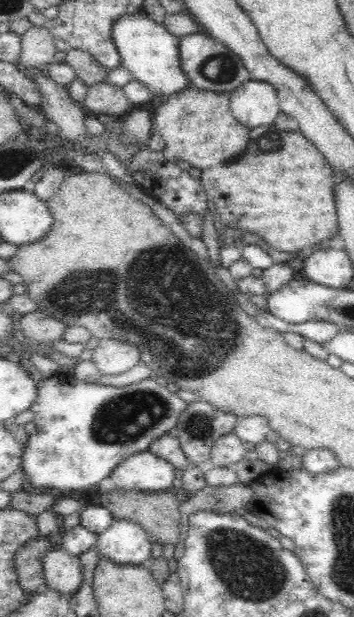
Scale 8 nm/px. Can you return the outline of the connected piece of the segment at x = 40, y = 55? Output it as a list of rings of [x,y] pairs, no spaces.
[[[31,25],[22,34],[21,54],[16,64],[24,71],[32,67],[45,68],[54,62],[54,53],[57,51],[54,40],[55,37],[45,26]]]

